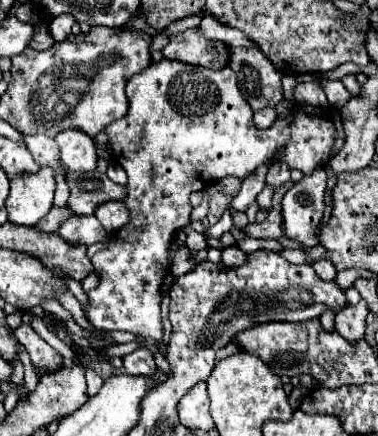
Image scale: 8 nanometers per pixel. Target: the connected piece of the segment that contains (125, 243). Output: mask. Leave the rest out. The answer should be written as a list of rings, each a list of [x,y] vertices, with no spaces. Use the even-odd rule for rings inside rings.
[[[161,59],[127,81],[127,95],[129,113],[105,127],[105,133],[109,137],[113,161],[125,169],[129,179],[125,205],[131,215],[127,227],[121,227],[109,239],[109,245],[91,257],[93,271],[99,275],[99,285],[89,291],[85,319],[95,329],[129,331],[139,337],[161,341],[161,283],[169,267],[169,247],[175,237],[173,233],[189,223],[189,195],[207,187],[209,181],[219,181],[231,175],[245,179],[255,171],[255,167],[269,163],[279,147],[285,147],[281,161],[287,161],[291,169],[301,169],[307,175],[313,169],[327,165],[329,159],[341,151],[345,135],[339,109],[307,105],[295,107],[295,113],[285,119],[277,119],[267,131],[259,131],[253,123],[251,107],[247,107],[247,101],[239,93],[237,77],[231,67],[225,67],[225,71],[211,71],[181,61]]]

